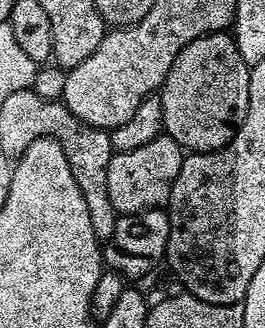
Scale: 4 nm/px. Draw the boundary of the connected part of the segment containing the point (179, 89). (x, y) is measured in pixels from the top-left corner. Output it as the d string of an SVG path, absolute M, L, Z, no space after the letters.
M227 32L207 33L190 42L174 59L158 93L164 112L164 133L193 153L213 153L216 149L223 149L236 134L236 127L248 110L249 68L235 40Z

